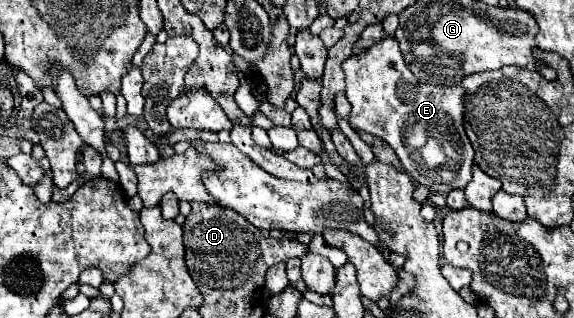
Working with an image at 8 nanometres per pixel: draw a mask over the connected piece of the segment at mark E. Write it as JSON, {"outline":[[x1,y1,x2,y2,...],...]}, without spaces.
{"outline":[[384,36,372,48,344,60,346,98,352,104,350,124,354,130,384,138,402,162,402,168,432,192,448,194,472,180,474,150,462,126,464,90,460,86,420,84,406,68,394,36]]}

